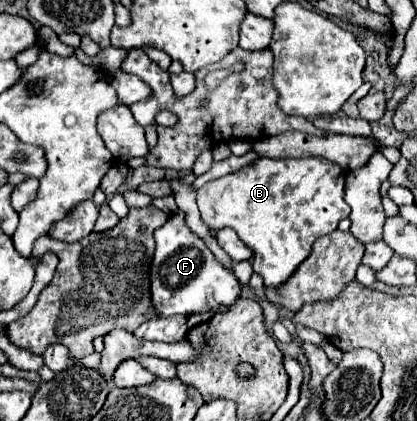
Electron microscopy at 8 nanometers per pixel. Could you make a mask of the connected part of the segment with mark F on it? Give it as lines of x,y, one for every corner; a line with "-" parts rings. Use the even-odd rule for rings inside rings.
183,211
169,215
167,223
155,231
155,257
151,265
151,299
161,317
169,315
195,315
215,309
217,305
233,305
239,299
241,285
237,277
223,267
205,243
191,233
185,223

